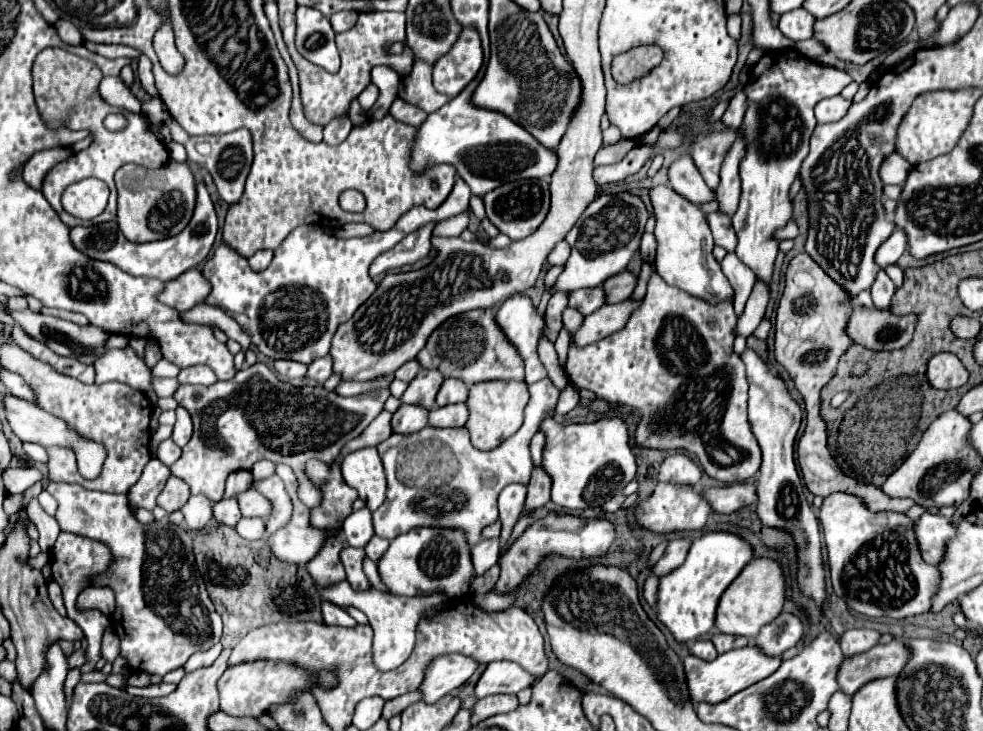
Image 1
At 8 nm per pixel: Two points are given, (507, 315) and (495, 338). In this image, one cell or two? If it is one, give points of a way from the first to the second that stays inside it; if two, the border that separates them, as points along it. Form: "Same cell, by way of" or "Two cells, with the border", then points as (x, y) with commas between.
Two cells, with the border (497, 307), (495, 317), (500, 328), (506, 333), (508, 340), (514, 344), (524, 359), (524, 380)

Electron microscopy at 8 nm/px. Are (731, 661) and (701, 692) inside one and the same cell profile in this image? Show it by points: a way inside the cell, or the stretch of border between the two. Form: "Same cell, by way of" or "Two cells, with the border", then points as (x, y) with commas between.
Same cell, by way of (722, 673), (698, 689)

